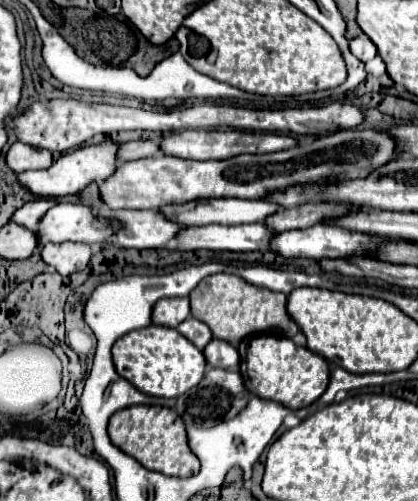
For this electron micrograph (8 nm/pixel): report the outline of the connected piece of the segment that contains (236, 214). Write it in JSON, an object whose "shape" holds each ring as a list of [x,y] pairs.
{"shape":[[[216,198],[208,202],[188,202],[180,206],[164,206],[160,212],[184,226],[206,226],[206,224],[252,224],[264,222],[268,216],[276,214],[280,206],[268,200],[240,202],[236,198]]]}

